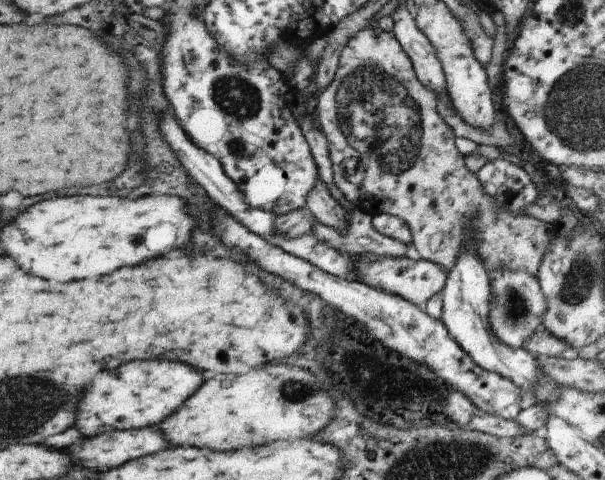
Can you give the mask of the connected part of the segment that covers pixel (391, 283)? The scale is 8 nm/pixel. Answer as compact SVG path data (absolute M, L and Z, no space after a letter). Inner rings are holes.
M380 257L373 262L357 261L352 264L356 280L368 287L379 289L384 293L400 296L413 305L422 307L435 293L443 288L446 274L432 262L420 259L418 261L406 257Z

